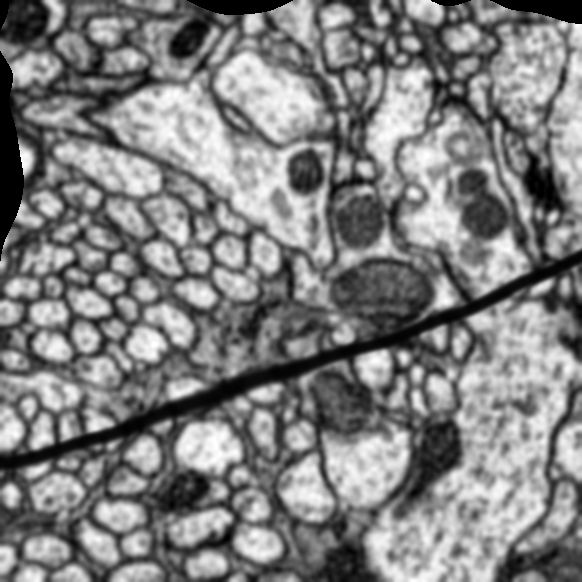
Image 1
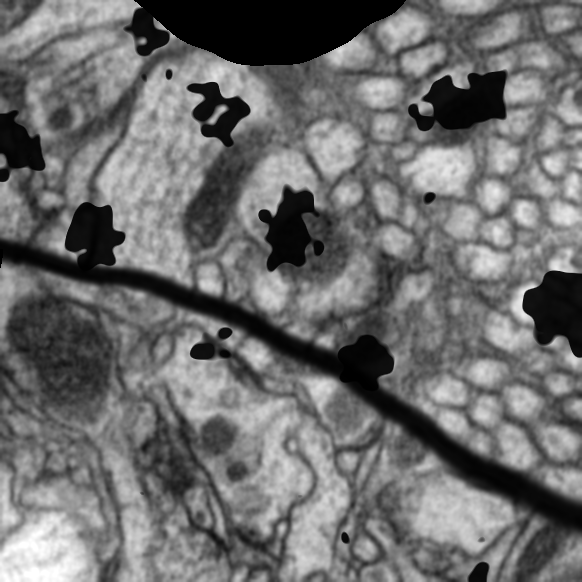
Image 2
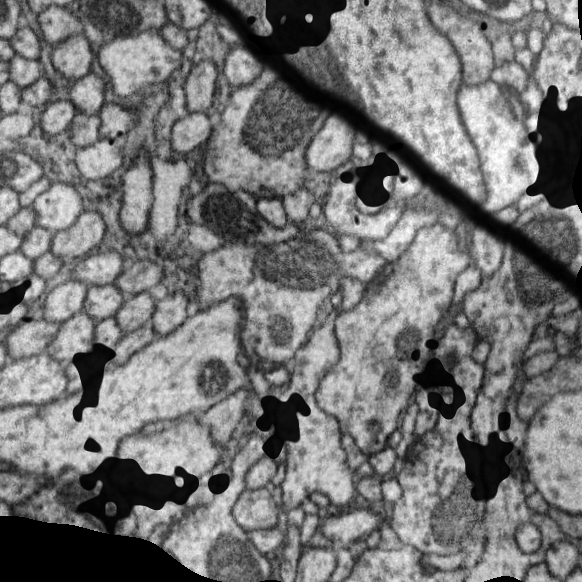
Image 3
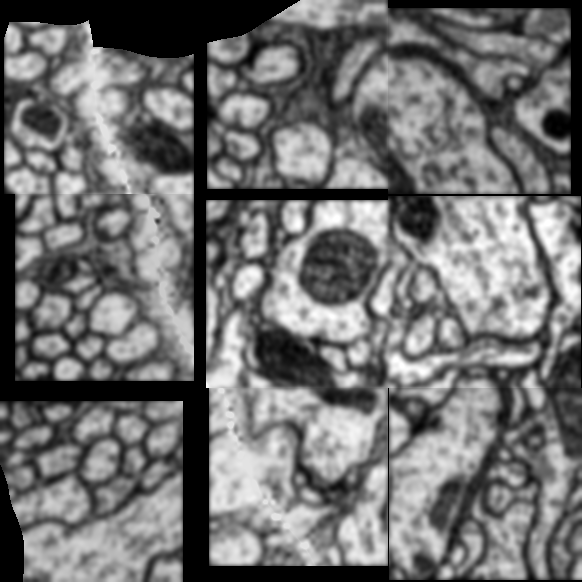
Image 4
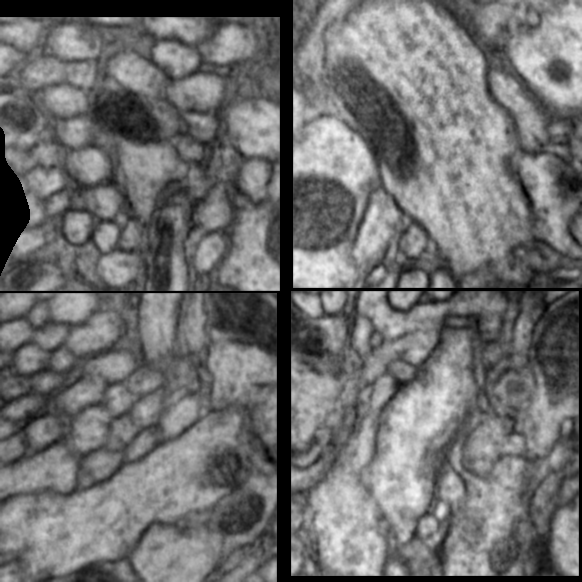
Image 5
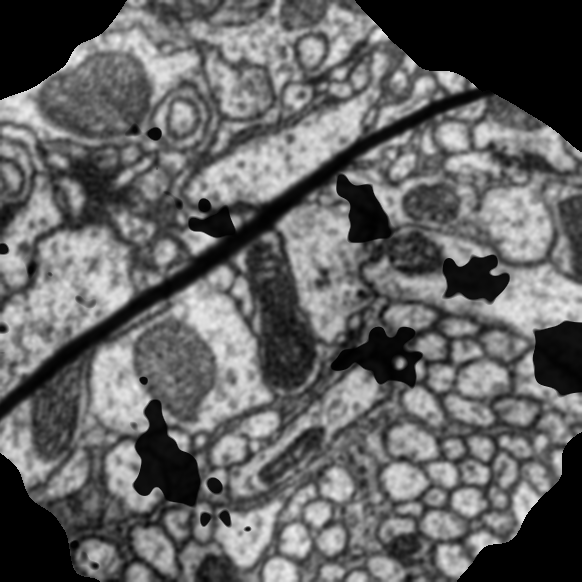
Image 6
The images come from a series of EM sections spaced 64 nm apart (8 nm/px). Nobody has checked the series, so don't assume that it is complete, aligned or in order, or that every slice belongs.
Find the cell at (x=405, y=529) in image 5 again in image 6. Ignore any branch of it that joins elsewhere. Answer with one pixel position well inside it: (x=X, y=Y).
(x=275, y=172)

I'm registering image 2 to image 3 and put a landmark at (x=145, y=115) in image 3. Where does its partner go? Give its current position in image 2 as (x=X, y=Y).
(x=444, y=221)

